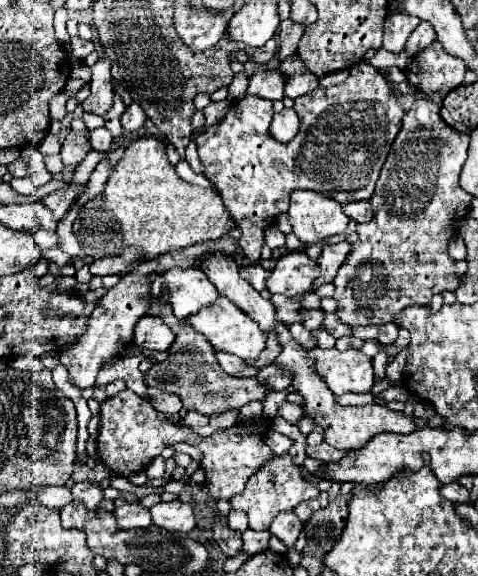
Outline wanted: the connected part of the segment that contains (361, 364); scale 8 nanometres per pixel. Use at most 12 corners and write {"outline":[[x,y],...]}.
{"outline":[[310,349],[338,393],[370,393],[372,359],[362,351]]}

